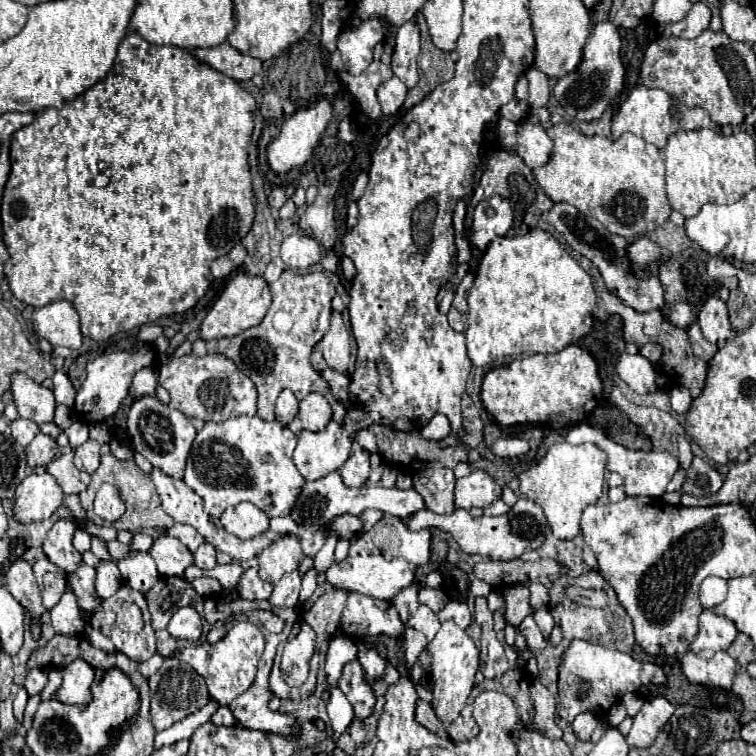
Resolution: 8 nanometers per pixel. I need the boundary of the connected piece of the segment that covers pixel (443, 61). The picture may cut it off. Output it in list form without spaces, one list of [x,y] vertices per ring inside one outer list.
[[[417,13],[415,19],[417,19],[417,25],[421,27],[421,55],[417,57],[421,75],[419,75],[417,87],[413,87],[409,91],[409,95],[403,103],[405,109],[411,109],[417,103],[421,103],[437,85],[447,83],[455,75],[455,63],[449,57],[449,53],[443,53],[441,49],[433,47],[433,41],[429,39],[425,17],[421,13]]]

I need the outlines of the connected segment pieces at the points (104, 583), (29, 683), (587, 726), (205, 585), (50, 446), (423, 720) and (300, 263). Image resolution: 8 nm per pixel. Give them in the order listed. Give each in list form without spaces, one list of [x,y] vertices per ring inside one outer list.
[[[99,563],[97,567],[97,581],[95,581],[95,589],[97,589],[97,597],[99,599],[109,599],[117,589],[121,587],[121,573],[117,569],[115,563]]]
[[[33,667],[25,679],[25,689],[29,695],[35,695],[43,691],[45,683],[47,683],[47,671],[43,667]]]
[[[585,713],[585,715],[579,715],[575,719],[575,731],[577,731],[577,737],[583,739],[583,741],[589,741],[591,733],[595,731],[599,719],[595,719],[591,713]]]
[[[199,577],[199,579],[195,579],[193,583],[193,589],[201,595],[201,597],[211,597],[211,595],[217,595],[219,591],[221,591],[221,585],[219,585],[219,581],[217,579],[211,579],[211,577]]]
[[[37,433],[33,443],[27,445],[27,463],[29,467],[45,467],[53,457],[57,457],[59,445],[53,437]]]
[[[425,701],[417,703],[417,721],[423,727],[427,727],[431,733],[437,733],[437,727],[441,727],[441,721],[437,719],[433,707],[429,703],[425,703]]]
[[[305,233],[289,235],[281,245],[281,259],[293,269],[307,269],[321,259],[319,243]]]

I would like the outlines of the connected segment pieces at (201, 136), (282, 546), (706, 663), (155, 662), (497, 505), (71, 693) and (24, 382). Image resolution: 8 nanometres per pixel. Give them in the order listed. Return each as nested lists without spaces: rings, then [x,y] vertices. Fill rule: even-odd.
[[[129,33],[121,43],[119,43],[119,51],[117,51],[117,59],[115,59],[115,69],[111,69],[111,73],[99,81],[97,85],[93,85],[91,89],[87,89],[85,93],[81,93],[77,99],[65,103],[63,109],[43,109],[41,113],[35,115],[35,121],[25,125],[23,129],[13,133],[11,139],[11,175],[9,181],[5,185],[5,193],[3,193],[3,205],[1,205],[1,217],[3,217],[3,239],[5,239],[5,247],[9,251],[9,259],[5,261],[5,277],[9,279],[9,287],[13,291],[13,295],[33,307],[43,307],[47,303],[53,303],[57,299],[65,299],[69,303],[73,303],[73,307],[77,309],[79,317],[81,317],[81,333],[85,337],[90,337],[95,341],[108,341],[115,333],[133,331],[135,327],[139,329],[145,323],[153,323],[163,315],[182,314],[193,308],[199,299],[201,299],[209,289],[209,265],[211,261],[215,261],[221,255],[227,255],[233,245],[241,243],[239,235],[247,235],[253,221],[255,221],[255,193],[253,193],[253,179],[251,179],[251,169],[249,169],[249,143],[251,143],[251,133],[253,133],[253,117],[257,111],[257,101],[255,97],[245,91],[235,79],[211,69],[207,63],[199,61],[197,57],[191,55],[191,51],[187,49],[179,49],[179,47],[159,47],[159,45],[151,45],[145,39],[141,39],[141,35],[137,33]]]
[[[277,535],[271,541],[271,545],[257,555],[259,577],[275,585],[285,573],[295,571],[303,557],[305,555],[301,551],[301,545],[299,545],[297,537]]]
[[[687,651],[681,655],[681,669],[693,684],[730,691],[737,663],[727,651],[719,651],[711,659],[701,659],[693,651]]]
[[[153,655],[149,661],[139,663],[139,671],[141,671],[145,677],[149,677],[149,675],[153,675],[153,673],[161,667],[163,661],[165,661],[165,657],[161,657],[161,655]]]
[[[501,499],[493,501],[489,507],[485,507],[485,509],[483,509],[483,513],[485,513],[485,515],[507,515],[509,511],[511,511],[511,507],[509,507],[509,505],[505,505]]]
[[[75,659],[63,669],[63,685],[55,693],[63,703],[89,703],[89,689],[95,679],[95,669],[83,661]]]
[[[17,371],[11,375],[11,393],[19,417],[33,419],[39,425],[53,421],[55,397],[51,389],[37,385],[31,377]]]

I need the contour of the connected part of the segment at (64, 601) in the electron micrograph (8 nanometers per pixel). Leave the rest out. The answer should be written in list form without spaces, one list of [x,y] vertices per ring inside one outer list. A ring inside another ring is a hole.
[[[71,585],[63,593],[63,597],[59,599],[59,603],[49,613],[51,613],[53,629],[57,633],[61,633],[61,635],[81,635],[85,631],[85,623],[81,619],[77,597],[75,597]]]

